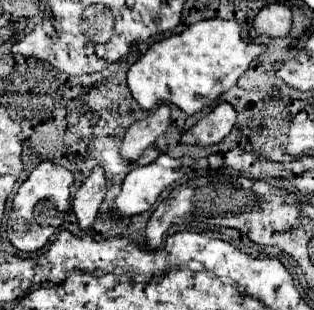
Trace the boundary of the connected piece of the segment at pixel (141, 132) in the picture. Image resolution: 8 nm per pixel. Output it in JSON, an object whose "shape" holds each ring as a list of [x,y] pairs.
{"shape":[[[161,104],[157,110],[153,110],[147,118],[135,122],[129,126],[121,154],[127,160],[137,160],[147,146],[151,146],[169,126],[169,106]]]}

